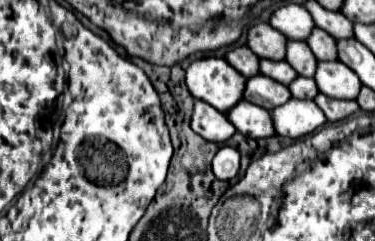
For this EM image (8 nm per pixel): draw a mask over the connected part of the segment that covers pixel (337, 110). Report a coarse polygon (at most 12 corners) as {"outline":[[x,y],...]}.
{"outline":[[325,94],[315,104],[329,122],[339,122],[359,110],[355,100],[335,100]]}

